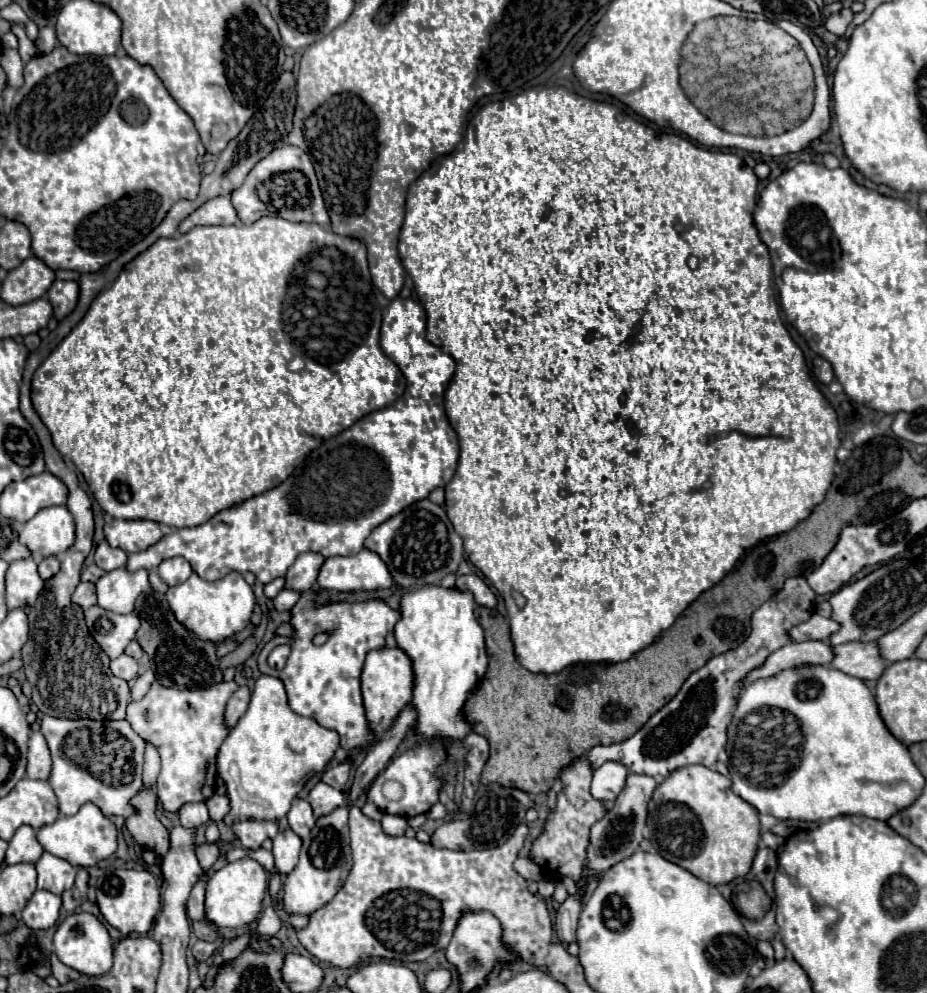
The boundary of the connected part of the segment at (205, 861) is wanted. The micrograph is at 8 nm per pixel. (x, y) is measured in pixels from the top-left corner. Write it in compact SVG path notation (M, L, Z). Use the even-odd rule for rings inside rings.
M202 844L202 846L198 846L196 854L198 854L198 860L200 860L202 868L206 870L206 868L214 866L216 860L220 858L220 848L216 844Z

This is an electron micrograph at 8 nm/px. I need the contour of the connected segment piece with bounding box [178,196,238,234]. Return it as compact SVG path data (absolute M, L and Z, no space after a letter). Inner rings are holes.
M216 196L206 204L202 204L198 210L194 210L190 216L186 216L178 226L178 232L184 234L200 224L236 224L236 222L238 222L238 216L230 198Z

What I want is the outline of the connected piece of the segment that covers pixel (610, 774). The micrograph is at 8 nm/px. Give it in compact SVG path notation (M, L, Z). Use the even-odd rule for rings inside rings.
M604 762L594 770L590 794L602 802L612 802L622 792L630 770L620 762Z

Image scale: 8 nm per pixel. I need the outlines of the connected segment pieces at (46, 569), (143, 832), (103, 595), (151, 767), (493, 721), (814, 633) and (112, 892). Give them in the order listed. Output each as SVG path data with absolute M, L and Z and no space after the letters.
M48 556L48 558L44 558L44 560L38 564L38 574L40 574L42 580L52 578L58 570L60 570L60 560L58 560L56 556Z
M142 786L140 792L130 800L134 812L126 820L126 828L142 848L164 856L168 852L168 830L156 818L156 802L158 796L154 786Z
M118 568L106 572L98 582L98 606L116 614L130 614L134 610L136 598L150 590L148 570L128 572L126 568Z
M146 744L146 760L144 760L144 784L154 784L160 770L160 756L152 744Z
M476 606L474 614L486 634L490 664L484 680L480 680L478 688L466 700L462 714L472 726L472 732L484 736L490 742L490 758L482 772L482 780L490 780L490 784L498 782L500 786L514 786L528 794L548 792L564 766L578 760L598 744L614 744L630 738L680 690L680 686L658 684L658 680L652 680L652 674L648 674L648 668L644 666L642 652L626 662L574 664L558 674L532 674L522 668L514 656L510 628L506 620L496 610L484 606Z
M812 614L810 620L794 626L790 630L790 636L794 642L804 642L804 640L826 640L834 632L840 630L840 624L832 618L824 618L820 614Z
M106 870L104 874L98 876L96 880L96 890L98 890L98 908L104 916L104 920L118 928L122 936L128 934L146 934L154 918L160 910L160 888L156 884L156 878L148 870Z

